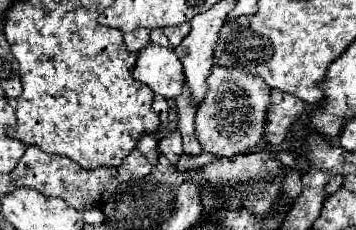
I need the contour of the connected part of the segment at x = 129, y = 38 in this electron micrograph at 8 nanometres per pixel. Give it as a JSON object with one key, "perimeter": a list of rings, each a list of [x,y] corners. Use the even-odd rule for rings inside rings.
{"perimeter":[[[134,29],[130,33],[124,33],[124,45],[128,51],[138,53],[150,43],[150,31],[148,29]]]}

